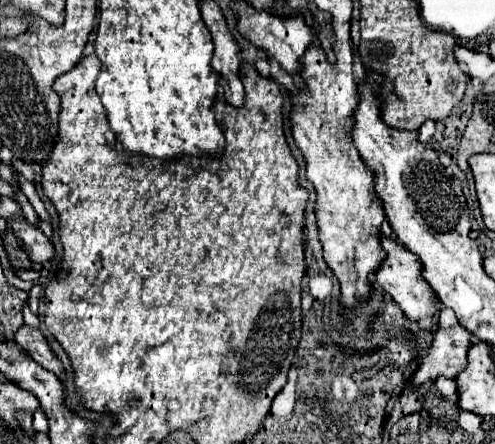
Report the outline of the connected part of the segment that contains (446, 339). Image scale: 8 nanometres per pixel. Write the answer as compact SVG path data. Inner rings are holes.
M455 324L451 328L439 328L435 332L429 354L421 360L417 372L413 374L413 386L419 386L437 376L457 376L467 366L467 350L471 346L473 334Z

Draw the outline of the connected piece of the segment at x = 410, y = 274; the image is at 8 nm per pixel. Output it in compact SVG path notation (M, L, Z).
M381 236L381 246L387 252L387 258L381 264L381 270L377 270L375 274L377 278L375 286L387 292L399 304L399 308L403 310L409 322L415 322L421 330L435 330L439 308L435 306L435 292L431 290L431 286L427 286L427 280L423 278L423 266L419 258L415 258L415 254L411 254L405 246L385 236Z

